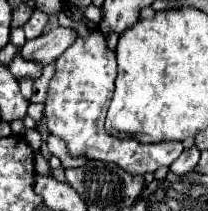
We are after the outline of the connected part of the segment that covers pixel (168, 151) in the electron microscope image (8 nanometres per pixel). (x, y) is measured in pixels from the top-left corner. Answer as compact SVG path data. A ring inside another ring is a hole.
M91 29L91 35L77 39L59 59L55 75L49 83L49 95L45 101L45 123L51 135L65 141L71 157L89 157L99 161L111 161L123 167L131 175L153 173L163 165L171 165L181 153L181 143L155 143L143 145L133 139L115 139L105 133L105 111L113 95L113 81L117 75L115 53L107 49L107 39Z

